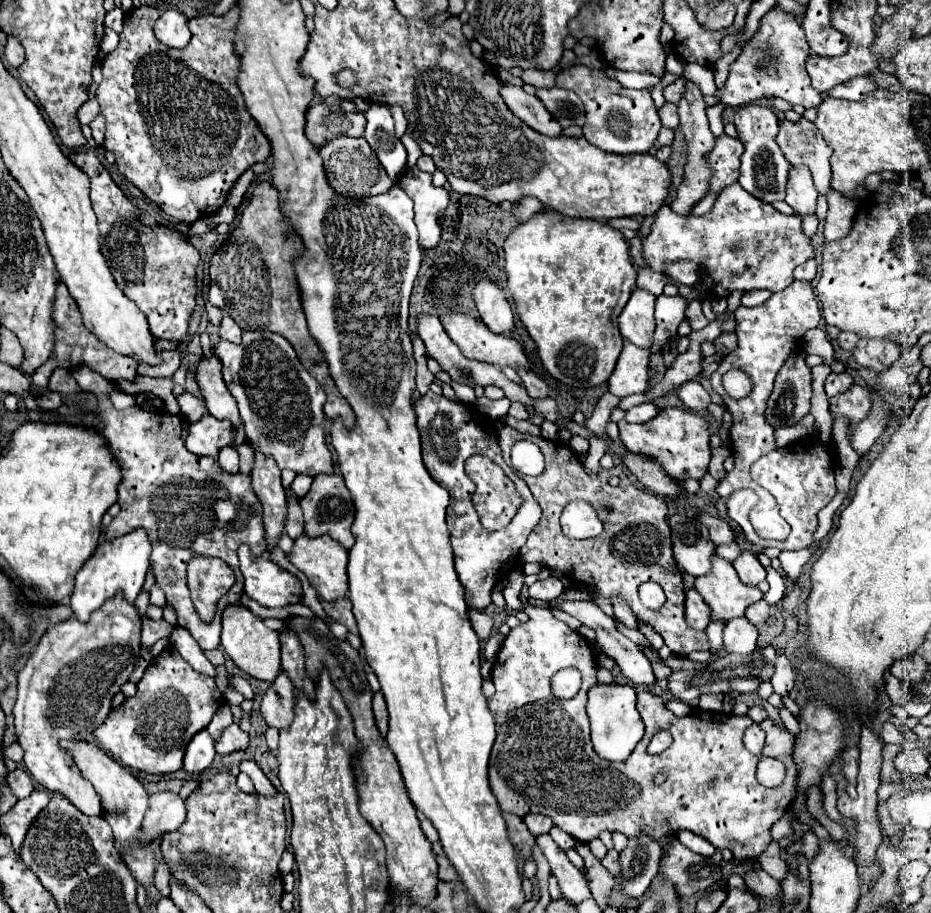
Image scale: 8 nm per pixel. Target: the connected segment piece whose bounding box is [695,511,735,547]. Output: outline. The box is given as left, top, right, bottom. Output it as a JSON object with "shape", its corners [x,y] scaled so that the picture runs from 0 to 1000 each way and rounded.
{"shape":[[[747,560],[747,566],[764,579],[764,582],[762,582],[762,584],[764,584],[762,590],[766,593],[768,599],[772,599],[772,597],[781,597],[781,595],[787,595],[787,593],[789,593],[787,582],[785,582],[785,577],[783,577],[781,571],[770,568],[770,566],[762,564],[759,560]]]}

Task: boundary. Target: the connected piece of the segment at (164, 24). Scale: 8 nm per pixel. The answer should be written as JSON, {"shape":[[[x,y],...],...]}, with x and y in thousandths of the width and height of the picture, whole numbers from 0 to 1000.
{"shape":[[[182,10],[177,12],[169,23],[166,23],[166,41],[179,49],[179,51],[199,51],[205,43],[205,34],[201,30],[201,19],[190,12],[190,10]]]}

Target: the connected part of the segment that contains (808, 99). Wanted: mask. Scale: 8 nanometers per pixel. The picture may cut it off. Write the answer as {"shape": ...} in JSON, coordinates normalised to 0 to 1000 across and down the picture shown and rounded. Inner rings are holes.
{"shape":[[[832,8],[817,21],[813,38],[800,47],[798,58],[785,69],[783,84],[777,97],[768,100],[770,113],[796,117],[815,111],[817,106],[839,106],[850,115],[880,117],[882,104],[871,95],[869,82],[865,78],[865,65],[869,62],[869,49],[858,23],[850,14],[839,14]]]}

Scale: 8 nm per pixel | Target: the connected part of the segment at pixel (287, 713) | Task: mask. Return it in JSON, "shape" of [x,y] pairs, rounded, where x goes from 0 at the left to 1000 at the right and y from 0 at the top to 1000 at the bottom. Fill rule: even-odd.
{"shape":[[[302,735],[300,742],[291,748],[291,752],[285,757],[280,768],[280,783],[287,790],[287,794],[300,801],[310,798],[315,790],[317,768],[319,768],[319,757],[313,750],[310,742]]]}

